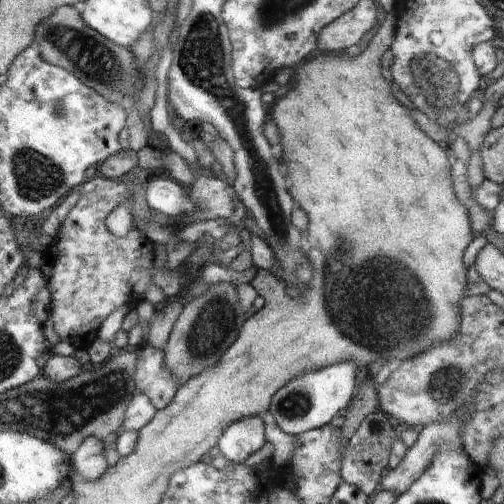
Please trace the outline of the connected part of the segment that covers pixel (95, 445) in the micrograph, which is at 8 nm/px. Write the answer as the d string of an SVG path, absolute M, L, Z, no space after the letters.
M87 436L72 455L76 472L88 480L99 479L109 467L104 457L104 442L95 436Z

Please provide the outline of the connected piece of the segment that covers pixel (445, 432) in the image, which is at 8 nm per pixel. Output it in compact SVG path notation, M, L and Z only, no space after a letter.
M456 422L425 425L399 466L383 478L381 489L395 492L396 496L401 495L426 470L430 459L439 451L442 443L462 447L458 431Z

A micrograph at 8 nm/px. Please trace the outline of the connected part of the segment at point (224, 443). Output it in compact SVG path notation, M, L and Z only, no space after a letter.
M256 415L232 423L218 439L216 447L230 463L243 463L266 441L263 419Z

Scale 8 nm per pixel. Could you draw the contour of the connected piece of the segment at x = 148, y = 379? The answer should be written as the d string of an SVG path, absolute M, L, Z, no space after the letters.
M149 342L141 346L137 372L138 391L145 394L155 410L168 406L178 390L179 378L165 365L165 352Z

